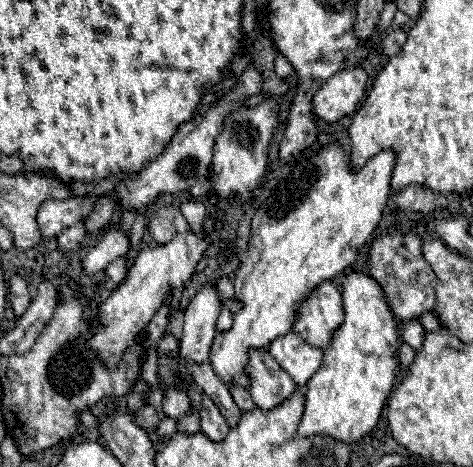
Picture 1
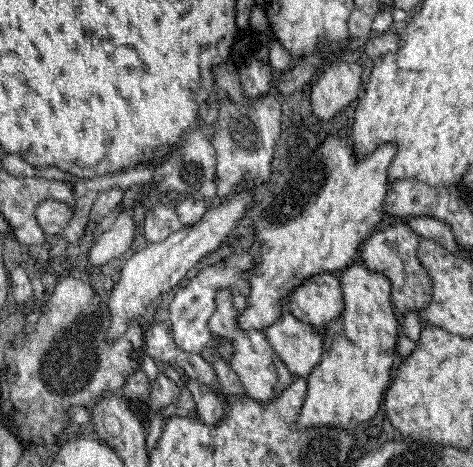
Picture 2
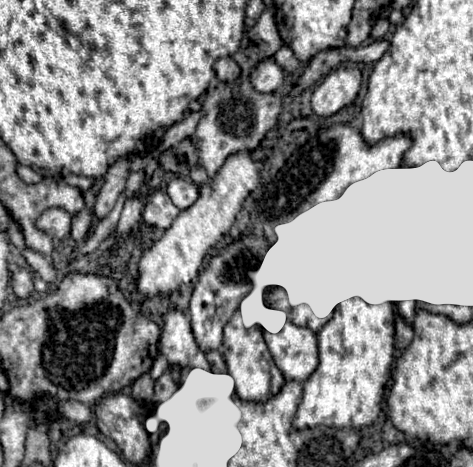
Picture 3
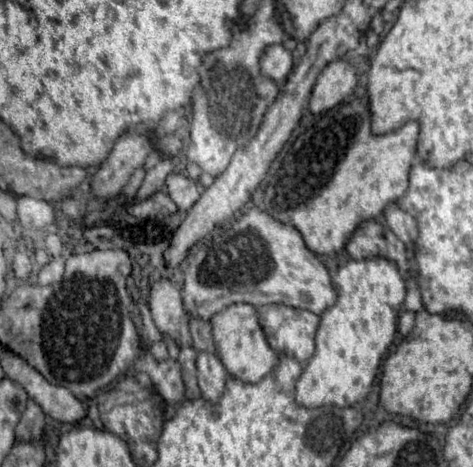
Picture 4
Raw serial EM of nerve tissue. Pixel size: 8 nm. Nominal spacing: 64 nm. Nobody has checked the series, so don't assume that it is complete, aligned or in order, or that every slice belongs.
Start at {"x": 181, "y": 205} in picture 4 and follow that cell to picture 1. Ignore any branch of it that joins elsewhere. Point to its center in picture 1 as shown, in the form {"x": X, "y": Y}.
{"x": 194, "y": 211}

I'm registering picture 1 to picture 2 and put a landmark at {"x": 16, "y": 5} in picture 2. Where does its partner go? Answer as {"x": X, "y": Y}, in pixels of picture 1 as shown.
{"x": 17, "y": 8}

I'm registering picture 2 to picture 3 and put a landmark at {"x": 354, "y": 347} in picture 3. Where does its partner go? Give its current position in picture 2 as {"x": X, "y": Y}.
{"x": 356, "y": 344}

